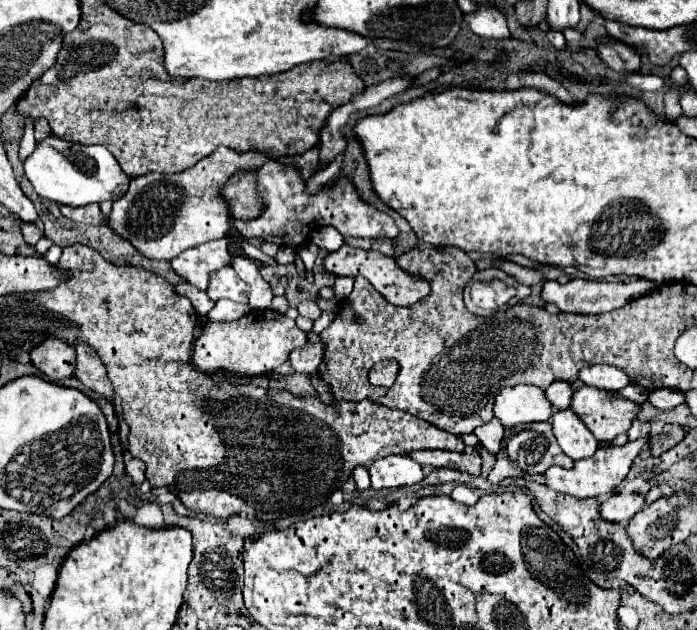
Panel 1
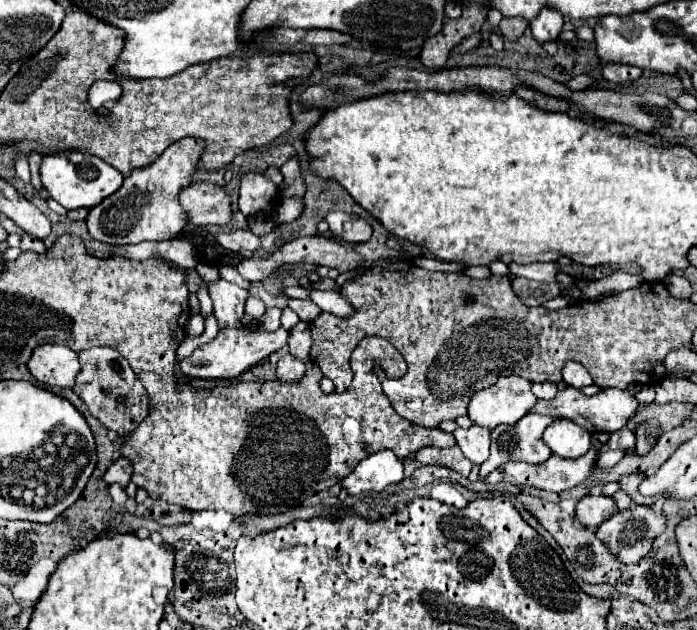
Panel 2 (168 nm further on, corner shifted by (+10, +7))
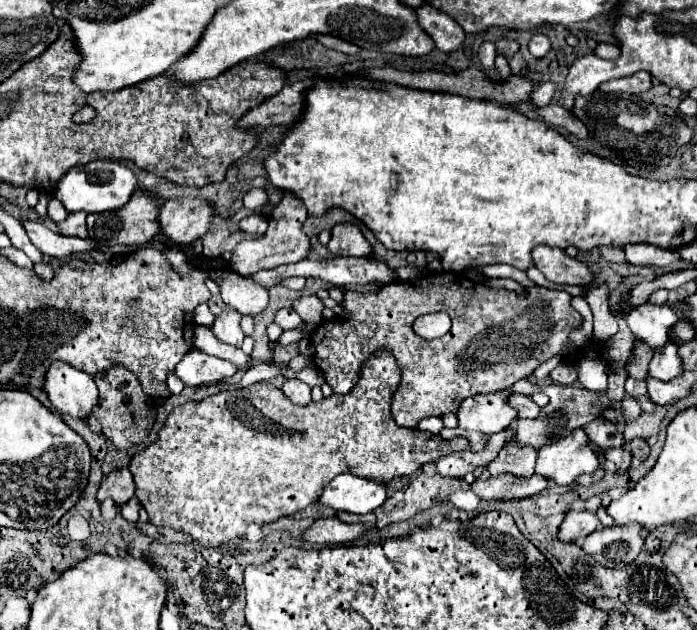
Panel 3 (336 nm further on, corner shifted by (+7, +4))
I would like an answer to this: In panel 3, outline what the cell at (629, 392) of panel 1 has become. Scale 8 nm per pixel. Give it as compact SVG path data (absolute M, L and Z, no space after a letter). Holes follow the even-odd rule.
M510 438L498 452L498 456L486 466L492 476L500 474L514 474L530 478L534 474L536 466L536 448L532 446L520 446L516 438Z

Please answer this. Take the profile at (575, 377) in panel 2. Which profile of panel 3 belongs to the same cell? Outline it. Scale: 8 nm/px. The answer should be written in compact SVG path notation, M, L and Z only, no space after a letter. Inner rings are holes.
M560 362L552 372L550 372L550 378L556 382L556 384L574 384L578 380L578 374L574 370L574 366L570 362Z

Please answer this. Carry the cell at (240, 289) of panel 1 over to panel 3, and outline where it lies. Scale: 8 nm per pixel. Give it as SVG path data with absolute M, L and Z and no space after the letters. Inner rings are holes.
M236 310L230 312L222 312L220 316L216 316L214 324L212 324L212 332L226 344L234 344L234 346L242 346L244 340L244 332L240 328L240 318L242 314Z

